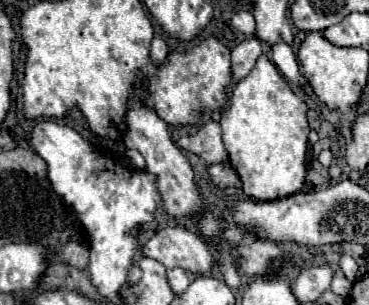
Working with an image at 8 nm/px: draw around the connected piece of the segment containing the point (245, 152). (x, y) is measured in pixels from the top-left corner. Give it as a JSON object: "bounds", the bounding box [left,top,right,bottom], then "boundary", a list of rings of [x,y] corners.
{"bounds":[221,56,311,202],"boundary":[[[259,56],[255,68],[237,84],[231,106],[221,116],[221,126],[225,150],[245,184],[243,192],[247,198],[259,202],[279,200],[303,188],[307,172],[307,134],[311,130],[307,122],[307,104],[289,88],[289,82],[267,56]]]}

